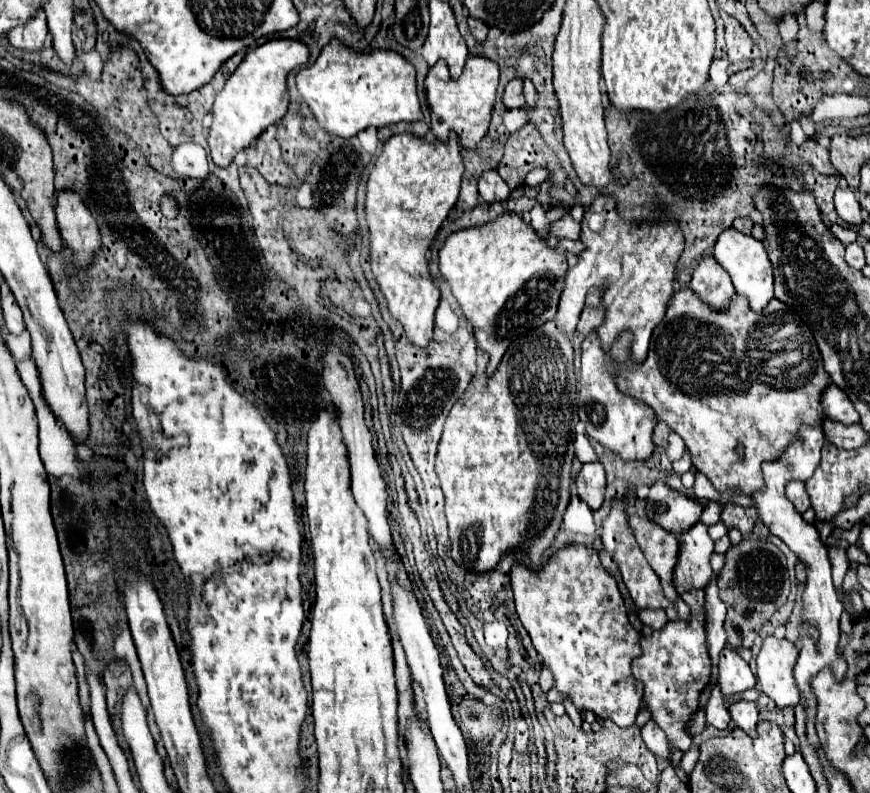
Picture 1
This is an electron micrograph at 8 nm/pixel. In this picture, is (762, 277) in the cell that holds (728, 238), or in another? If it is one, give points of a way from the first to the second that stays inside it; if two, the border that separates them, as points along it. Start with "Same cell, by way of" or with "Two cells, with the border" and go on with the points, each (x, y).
Same cell, by way of (744, 260)

